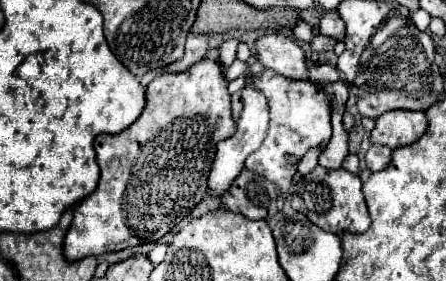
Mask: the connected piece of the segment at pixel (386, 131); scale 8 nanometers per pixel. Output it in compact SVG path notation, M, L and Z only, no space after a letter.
M389 111L377 119L371 143L391 149L415 143L427 129L425 111Z

